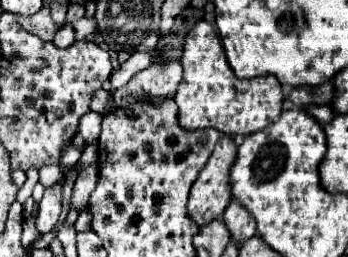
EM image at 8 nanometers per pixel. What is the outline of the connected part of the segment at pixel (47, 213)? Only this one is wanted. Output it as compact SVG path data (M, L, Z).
M62 176L54 186L46 188L44 190L44 196L40 200L40 210L38 210L38 216L36 216L36 226L42 234L50 232L58 218L60 218L60 212L62 212L62 192L64 192L64 182L66 178Z

